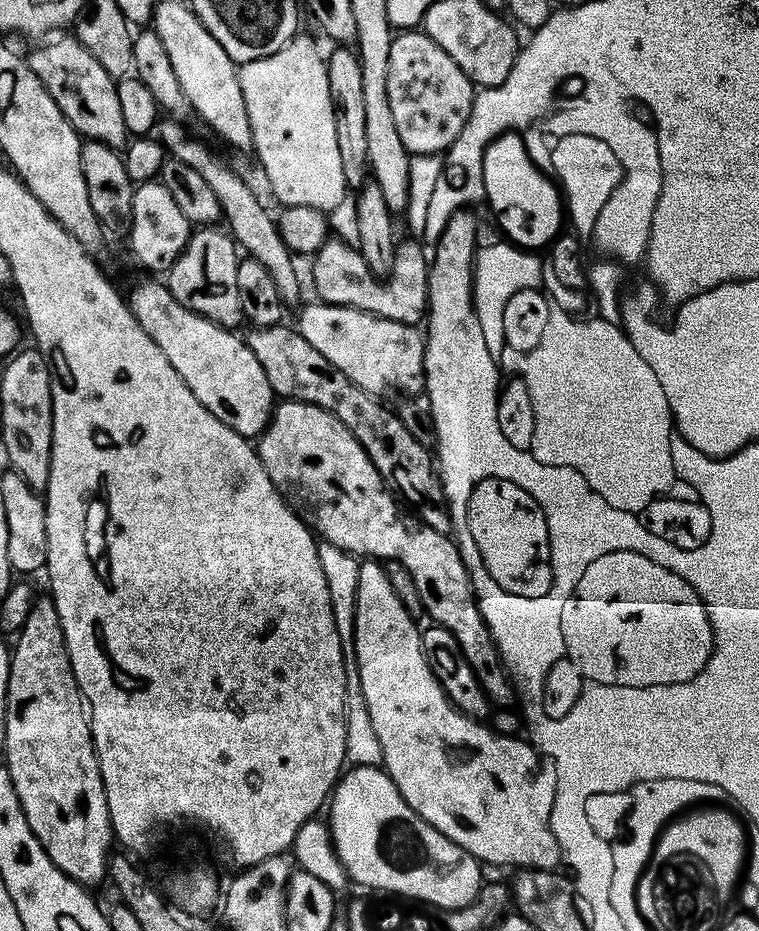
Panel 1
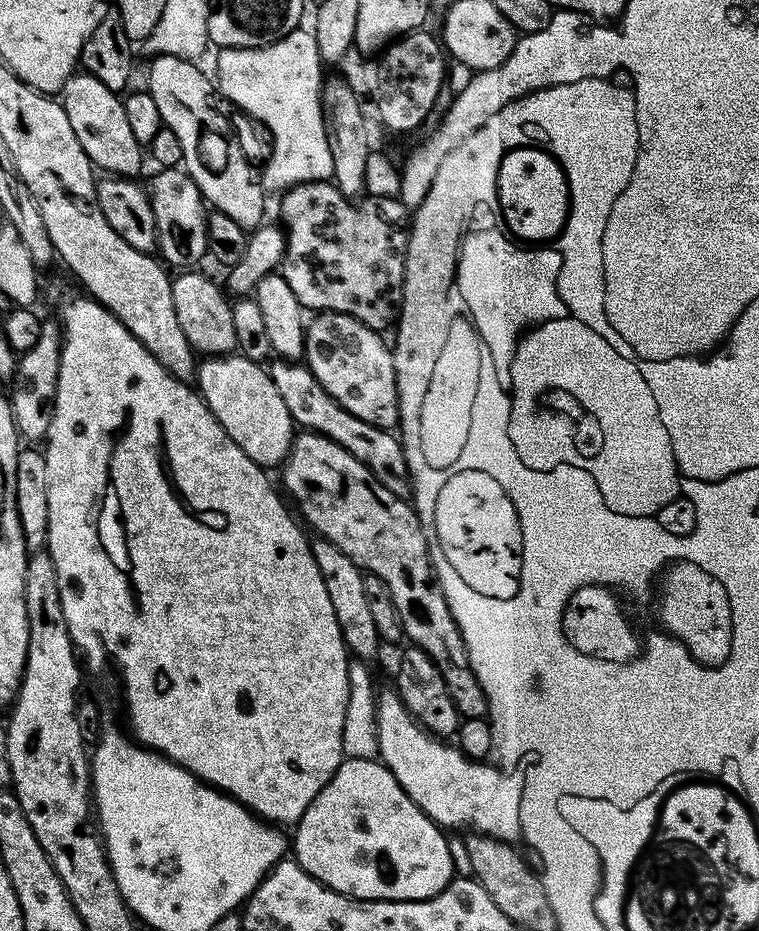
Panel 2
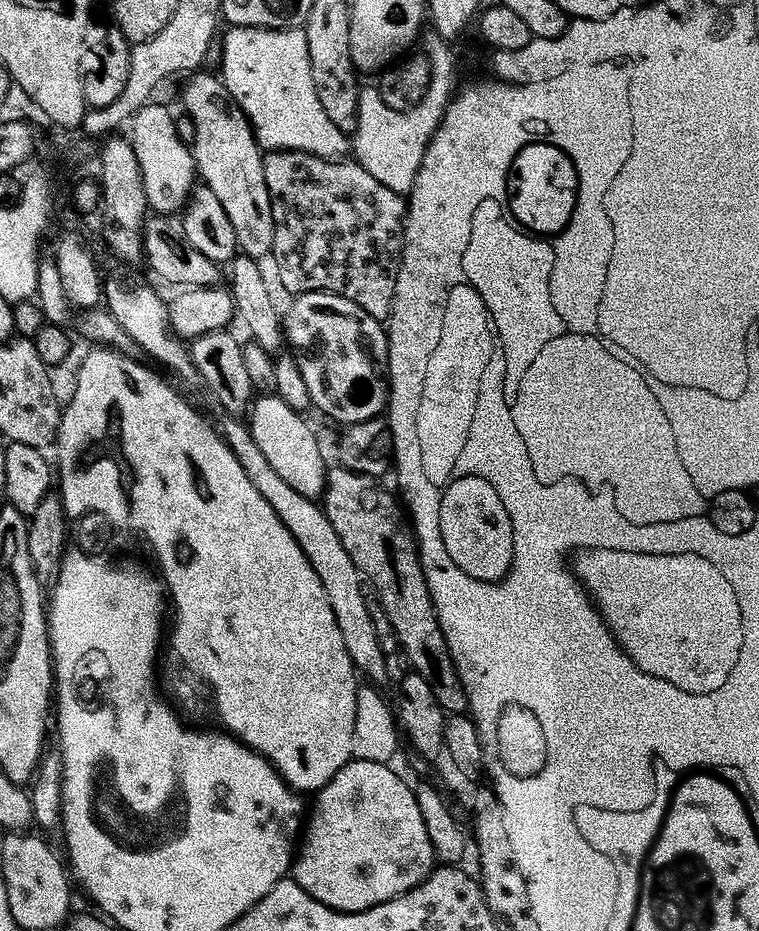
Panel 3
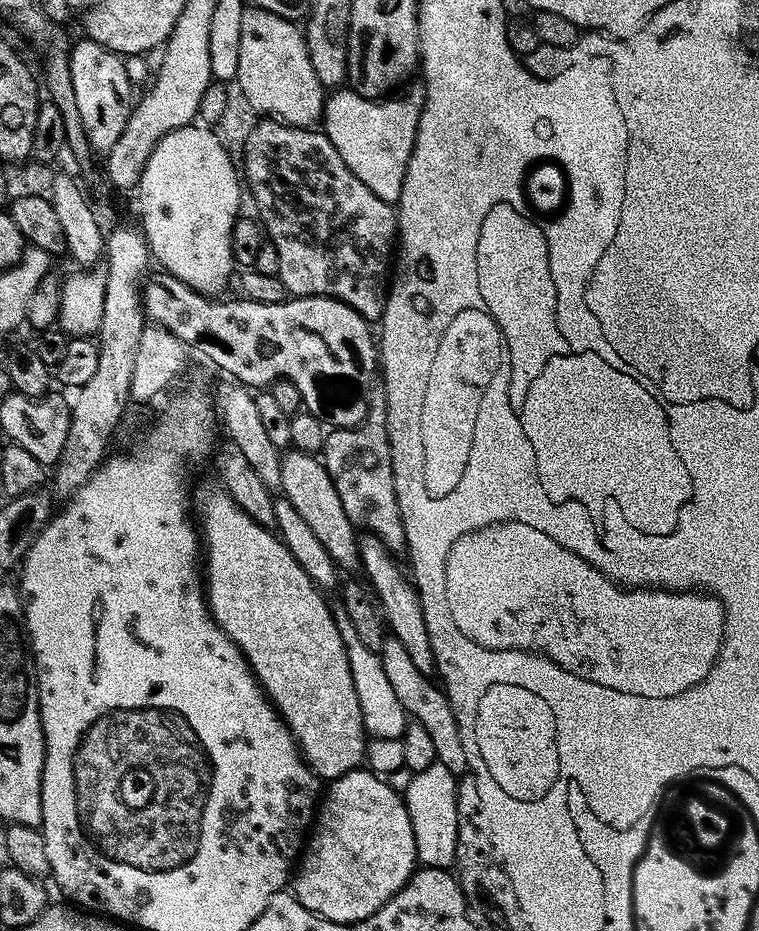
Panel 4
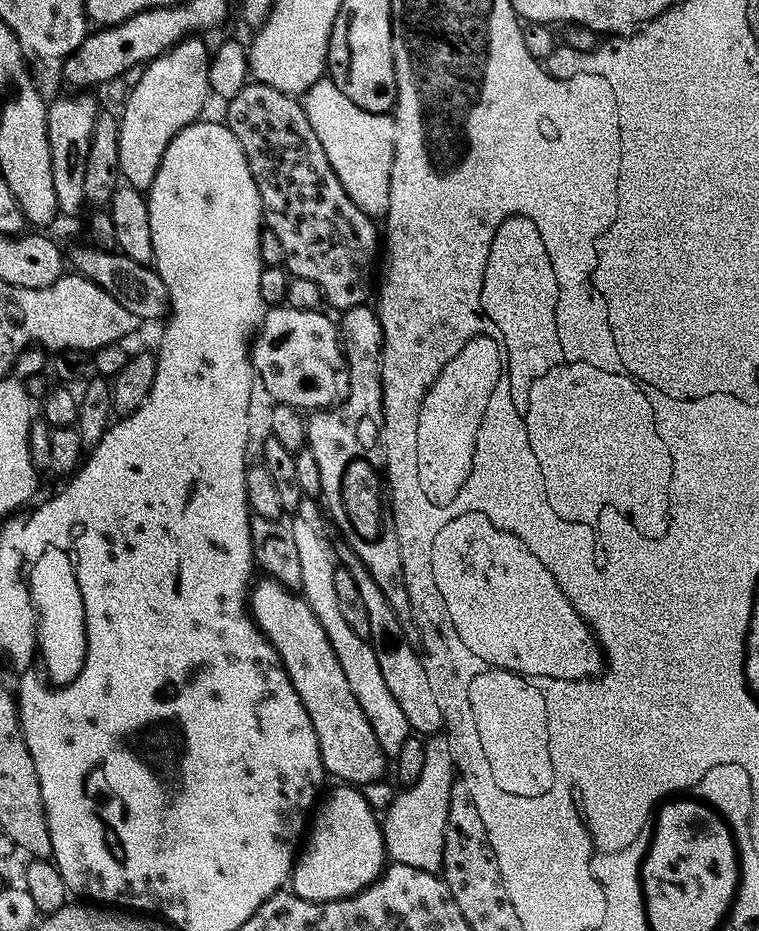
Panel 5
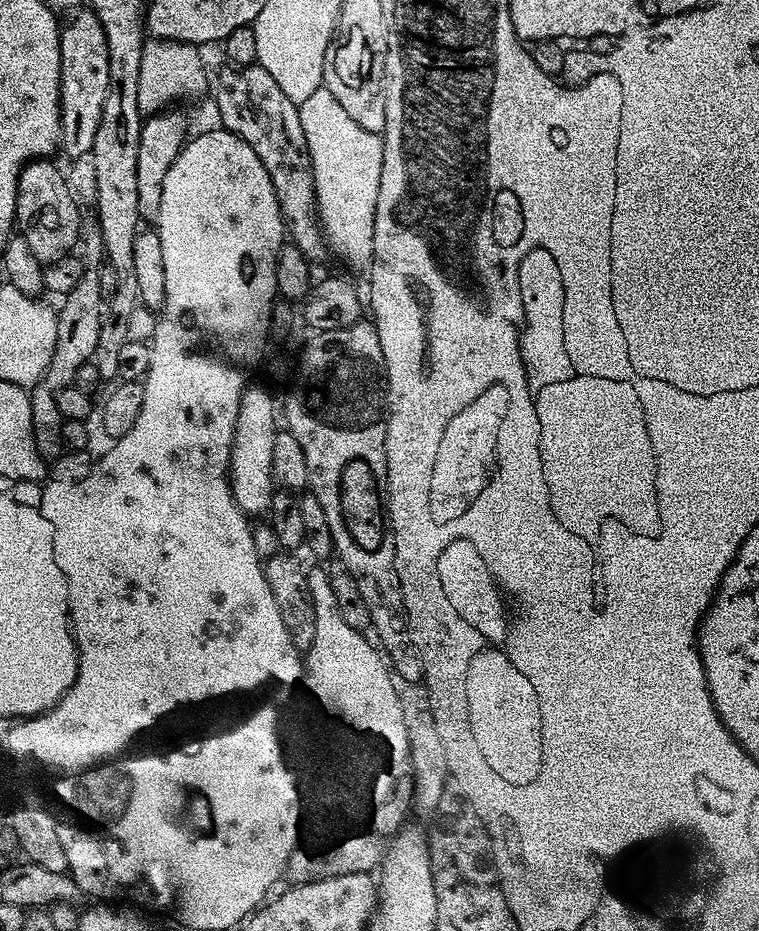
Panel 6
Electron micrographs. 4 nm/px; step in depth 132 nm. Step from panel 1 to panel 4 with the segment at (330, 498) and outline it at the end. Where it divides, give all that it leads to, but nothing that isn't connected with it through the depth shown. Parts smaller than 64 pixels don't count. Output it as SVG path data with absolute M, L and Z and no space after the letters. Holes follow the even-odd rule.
M364 534L359 537L360 542L360 568L368 575L367 583L372 583L371 591L378 601L378 608L382 613L382 620L390 633L391 639L402 642L410 653L410 658L422 674L432 676L436 670L434 654L430 646L430 634L426 630L426 618L422 614L420 595L416 593L413 581L409 579L402 569L396 565L397 557L389 552L377 536ZM405 576L405 577L404 577ZM376 591L376 592L375 592ZM380 599L380 600L379 600Z

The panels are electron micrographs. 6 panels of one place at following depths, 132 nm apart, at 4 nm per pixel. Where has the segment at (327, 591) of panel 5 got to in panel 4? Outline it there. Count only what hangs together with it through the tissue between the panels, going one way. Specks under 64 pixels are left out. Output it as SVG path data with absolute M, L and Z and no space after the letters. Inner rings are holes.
M342 606L333 609L333 616L335 625L338 626L338 632L342 637L343 646L346 648L347 660L350 662L351 678L354 681L355 693L358 696L359 709L362 710L365 731L374 738L401 739L408 725L408 715L401 703L398 702L398 698L395 697L390 682L387 681L379 653L363 645Z

